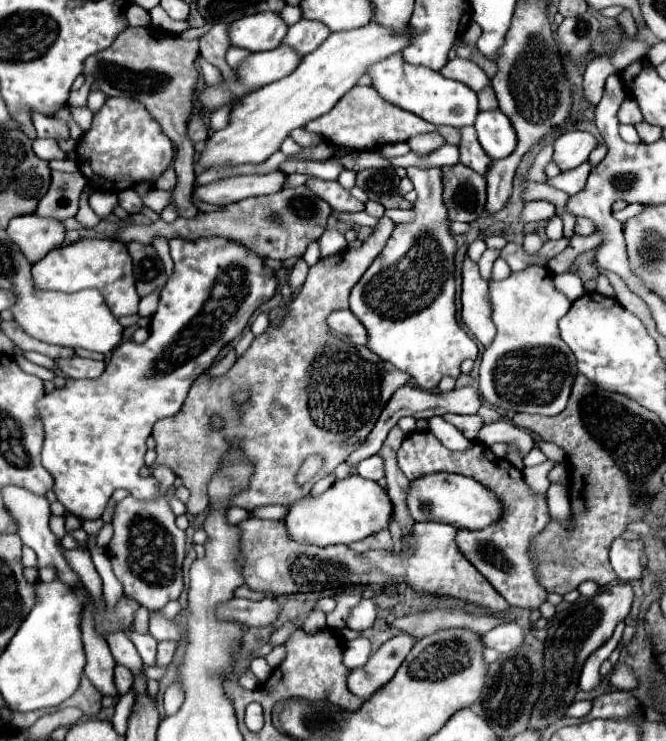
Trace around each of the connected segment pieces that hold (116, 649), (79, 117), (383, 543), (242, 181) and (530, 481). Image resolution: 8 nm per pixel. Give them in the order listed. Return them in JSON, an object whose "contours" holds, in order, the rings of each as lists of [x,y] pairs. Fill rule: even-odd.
{"contours":[[[[109,631],[105,635],[105,639],[107,639],[107,645],[109,645],[111,655],[113,655],[113,659],[115,659],[117,665],[125,665],[129,669],[135,669],[137,665],[139,667],[143,665],[141,657],[139,657],[139,653],[135,649],[135,645],[127,639],[127,635],[123,631]]],[[[87,106],[83,107],[71,107],[70,108],[72,118],[81,127],[83,131],[87,131],[92,122],[93,113]]],[[[383,529],[367,539],[361,539],[361,541],[355,541],[349,545],[351,549],[355,549],[357,553],[363,553],[363,551],[369,551],[369,549],[393,549],[393,541],[391,541],[391,533],[389,529]]],[[[273,171],[267,175],[237,175],[237,177],[227,177],[227,179],[219,179],[219,181],[195,187],[193,197],[205,203],[229,205],[247,197],[277,193],[283,181],[285,181],[283,171]]],[[[545,461],[541,465],[535,465],[535,467],[525,467],[523,469],[523,479],[527,483],[527,487],[531,489],[533,495],[545,495],[547,489],[549,489],[549,469],[554,467],[556,463],[552,461]]]]}

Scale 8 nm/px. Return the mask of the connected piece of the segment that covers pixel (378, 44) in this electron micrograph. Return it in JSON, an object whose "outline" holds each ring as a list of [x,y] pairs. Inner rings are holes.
{"outline":[[[375,23],[351,31],[331,33],[319,49],[301,59],[299,67],[291,75],[245,95],[237,105],[233,105],[229,125],[209,135],[199,157],[199,165],[209,169],[219,165],[237,167],[243,163],[267,161],[275,151],[279,151],[281,143],[293,129],[301,129],[311,119],[329,113],[335,103],[355,87],[357,79],[365,75],[369,65],[405,49],[409,39],[409,27],[403,33],[393,33]]]}

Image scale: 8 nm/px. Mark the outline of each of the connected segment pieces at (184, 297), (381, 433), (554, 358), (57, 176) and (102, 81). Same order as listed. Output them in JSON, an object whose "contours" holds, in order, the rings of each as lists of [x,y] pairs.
{"contours":[[[[227,237],[171,239],[169,249],[175,271],[161,291],[163,299],[159,301],[157,313],[151,317],[149,339],[143,345],[135,345],[133,341],[121,343],[113,351],[107,369],[99,379],[69,379],[63,389],[45,393],[37,403],[45,427],[42,465],[53,475],[53,491],[63,507],[85,521],[99,519],[111,493],[119,487],[127,489],[137,499],[159,499],[155,489],[147,489],[149,479],[139,477],[139,469],[145,465],[145,441],[151,435],[153,423],[171,417],[181,409],[191,383],[213,365],[225,345],[243,333],[253,311],[261,303],[267,303],[279,287],[275,271],[265,265],[261,255],[247,251],[241,243],[229,241]]],[[[403,385],[401,389],[395,391],[395,395],[389,399],[389,403],[385,405],[379,421],[375,423],[373,431],[369,433],[367,441],[363,443],[363,447],[359,447],[355,453],[349,455],[349,463],[353,465],[351,473],[355,473],[355,465],[361,461],[361,459],[367,459],[371,455],[377,455],[387,433],[391,431],[391,427],[397,425],[397,421],[401,417],[415,417],[415,419],[431,419],[435,415],[445,415],[445,413],[463,413],[463,415],[471,415],[471,413],[477,413],[481,401],[479,401],[479,393],[473,389],[473,387],[461,387],[461,389],[453,389],[449,393],[431,393],[431,391],[423,391],[415,385]]],[[[531,265],[519,273],[511,273],[503,281],[491,281],[489,295],[491,295],[497,335],[481,357],[479,389],[483,399],[489,405],[515,413],[537,413],[547,417],[559,415],[569,401],[573,381],[579,375],[575,357],[559,337],[559,329],[557,329],[557,321],[571,309],[571,301],[555,287],[549,269],[537,265]]],[[[53,171],[51,177],[53,177],[51,187],[47,195],[39,201],[39,207],[35,213],[43,217],[59,219],[59,221],[75,217],[79,209],[79,197],[83,187],[87,185],[87,179],[83,179],[81,171],[75,171],[75,173]]],[[[151,25],[127,27],[111,43],[111,47],[89,55],[83,65],[83,75],[93,75],[93,85],[107,97],[131,97],[147,107],[151,117],[161,125],[163,133],[177,145],[173,169],[177,171],[177,185],[171,191],[169,207],[175,207],[179,217],[193,219],[199,209],[191,201],[193,191],[193,143],[187,139],[187,121],[193,107],[193,93],[197,87],[195,59],[199,55],[199,41],[183,41]]]]}

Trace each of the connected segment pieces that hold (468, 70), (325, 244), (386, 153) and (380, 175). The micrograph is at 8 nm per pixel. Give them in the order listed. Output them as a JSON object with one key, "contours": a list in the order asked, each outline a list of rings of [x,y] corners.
{"contours":[[[[455,57],[453,61],[449,61],[441,69],[441,73],[449,79],[459,79],[461,83],[467,83],[467,87],[471,87],[475,93],[479,93],[479,91],[483,91],[485,87],[491,85],[491,79],[485,75],[485,71],[469,59]]],[[[336,227],[326,228],[318,243],[322,257],[341,253],[348,245],[344,235]]],[[[406,142],[387,143],[381,147],[383,157],[397,157],[409,153],[410,147]]],[[[365,169],[357,173],[357,187],[361,187],[369,199],[381,199],[383,205],[391,207],[399,197],[399,175],[393,169]]]]}

